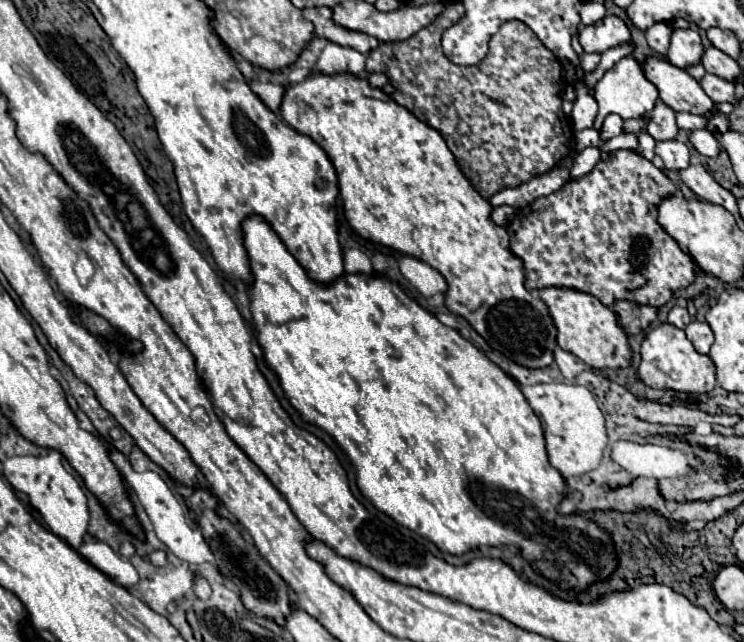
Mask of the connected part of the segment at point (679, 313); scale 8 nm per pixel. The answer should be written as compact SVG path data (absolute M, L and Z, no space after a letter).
M676 305L676 307L672 307L670 313L668 313L668 323L674 325L674 327L678 327L678 329L686 329L690 321L692 321L692 319L690 319L690 315L688 315L688 311L686 311L684 307L678 307L678 305Z

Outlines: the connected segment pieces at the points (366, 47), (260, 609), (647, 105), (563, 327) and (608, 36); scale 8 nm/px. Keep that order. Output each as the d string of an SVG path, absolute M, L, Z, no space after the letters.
M312 7L312 9L304 9L302 11L304 19L312 21L316 27L316 33L332 43L344 45L344 47L352 47L356 51L368 53L370 51L370 43L368 43L368 35L366 33L358 33L358 31L350 31L344 29L340 25L336 25L332 21L332 11L330 7Z
M204 489L194 491L194 495L190 497L194 511L202 511L202 519L200 519L200 527L204 537L208 539L208 545L216 557L216 567L220 569L220 573L230 579L232 583L236 583L236 587L242 593L242 601L244 605L254 611L256 615L270 615L272 621L276 621L278 625L284 625L286 615L290 613L290 599L288 599L288 585L284 583L284 579L280 579L280 575L276 575L276 571L272 571L272 567L268 567L268 563L258 555L256 547L242 535L242 531L226 517L216 513L216 497Z
M624 57L620 59L610 71L604 73L604 77L594 85L594 99L598 101L598 115L596 115L596 130L600 130L602 121L606 119L606 115L610 113L616 113L620 115L624 121L626 119L638 119L642 115L648 115L652 113L654 109L654 103L658 99L658 91L656 87L644 77L642 73L642 67L636 59L630 59L630 57Z
M546 287L540 289L540 299L548 305L554 325L558 329L558 345L580 357L592 369L620 369L628 367L632 361L632 349L624 329L618 325L612 309L604 307L596 297L572 289Z
M610 15L592 25L582 25L578 31L578 39L586 53L602 53L610 47L626 43L630 39L630 31L622 19Z

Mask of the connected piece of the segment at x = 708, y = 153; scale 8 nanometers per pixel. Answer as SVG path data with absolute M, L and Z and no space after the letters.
M702 129L702 131L692 131L692 133L690 133L690 141L692 141L692 145L698 149L698 153L704 155L704 157L714 159L714 157L720 155L720 145L718 145L718 141L716 141L714 135L712 135L710 131L706 131L706 129Z

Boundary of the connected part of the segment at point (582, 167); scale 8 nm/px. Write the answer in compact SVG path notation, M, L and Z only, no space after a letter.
M588 147L588 149L580 151L578 157L574 159L574 165L572 165L572 169L570 169L570 175L572 175L574 179L580 179L580 177L588 175L588 173L594 169L594 165L598 163L598 159L600 159L598 147Z

